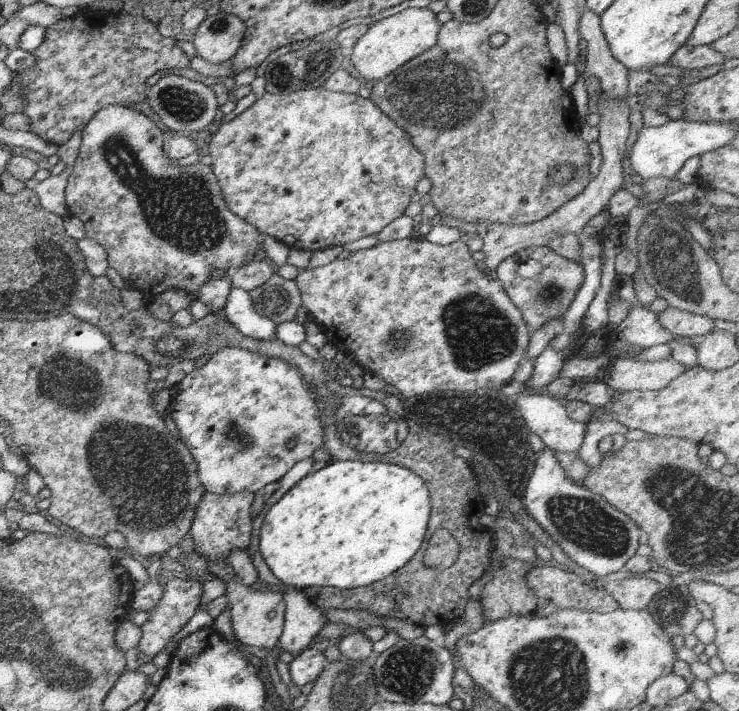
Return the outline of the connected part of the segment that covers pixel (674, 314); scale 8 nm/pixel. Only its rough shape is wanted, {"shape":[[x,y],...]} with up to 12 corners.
{"shape":[[678,308],[657,316],[679,337],[700,339],[714,330],[714,319]]}

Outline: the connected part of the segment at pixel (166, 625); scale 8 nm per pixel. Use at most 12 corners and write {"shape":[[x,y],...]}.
{"shape":[[164,576],[138,650],[154,658],[198,612],[201,582]]}

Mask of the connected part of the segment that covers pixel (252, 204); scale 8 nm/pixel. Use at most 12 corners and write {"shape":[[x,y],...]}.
{"shape":[[265,93],[205,152],[290,249],[378,235],[424,154],[370,98]]}

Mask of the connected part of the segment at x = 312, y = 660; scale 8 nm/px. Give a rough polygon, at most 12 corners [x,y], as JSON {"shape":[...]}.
{"shape":[[316,648],[294,656],[291,684],[303,687],[322,674],[326,656]]}

